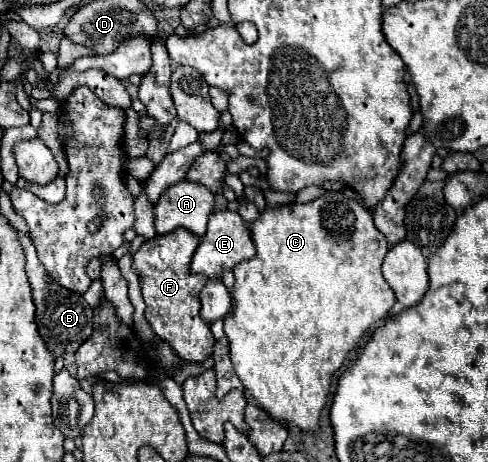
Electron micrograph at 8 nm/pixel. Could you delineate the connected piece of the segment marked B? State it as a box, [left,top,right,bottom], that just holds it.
[19,232,93,356]

